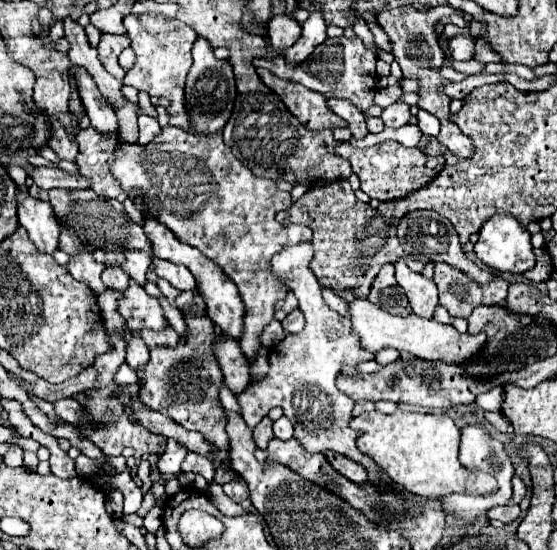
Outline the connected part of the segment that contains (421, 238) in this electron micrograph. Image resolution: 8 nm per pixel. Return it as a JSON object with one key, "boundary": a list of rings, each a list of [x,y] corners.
{"boundary":[[[429,210],[409,212],[407,216],[403,216],[403,218],[399,220],[397,234],[399,234],[399,240],[401,240],[401,244],[403,244],[403,250],[405,250],[407,254],[411,254],[415,260],[423,262],[423,264],[427,264],[427,262],[445,262],[445,264],[449,264],[449,266],[453,266],[453,268],[457,268],[457,270],[461,270],[461,272],[465,272],[469,278],[473,278],[473,280],[479,282],[479,284],[487,284],[487,282],[491,282],[491,278],[495,276],[495,274],[489,272],[489,270],[477,268],[477,264],[473,264],[473,262],[465,256],[465,252],[463,252],[463,248],[461,248],[461,244],[459,244],[459,236],[457,236],[457,232],[455,232],[453,224],[451,224],[445,216],[441,216],[441,214],[435,214],[435,212],[429,212]]]}

